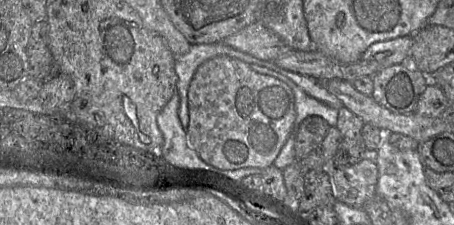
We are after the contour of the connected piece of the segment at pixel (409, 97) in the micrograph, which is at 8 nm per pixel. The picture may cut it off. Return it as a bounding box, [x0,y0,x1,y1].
[371,63,429,114]

